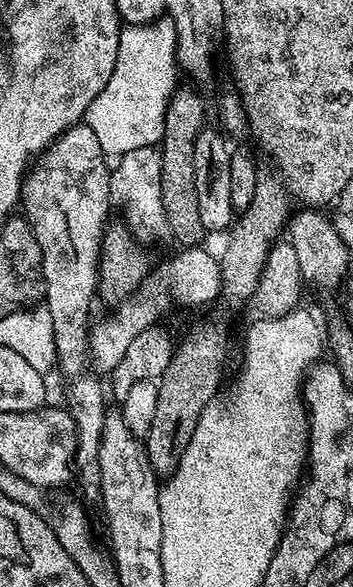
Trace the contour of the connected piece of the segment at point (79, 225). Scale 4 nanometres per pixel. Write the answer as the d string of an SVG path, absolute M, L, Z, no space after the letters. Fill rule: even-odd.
M85 123L71 125L35 158L30 171L24 174L24 186L20 188L23 216L34 231L34 239L38 239L38 247L42 247L42 301L50 311L50 319L54 319L58 369L68 377L76 377L68 385L66 402L67 411L76 424L74 481L76 477L84 492L83 500L94 503L100 501L98 455L106 412L106 389L100 386L99 376L91 377L84 372L90 369L88 316L92 313L92 297L94 301L98 293L100 246L109 224L108 205L112 201L110 165L104 161L108 162L94 131Z

